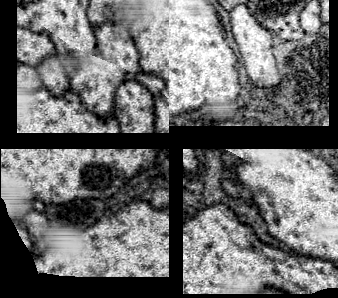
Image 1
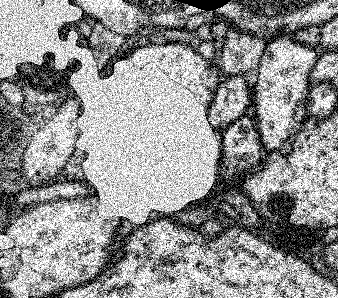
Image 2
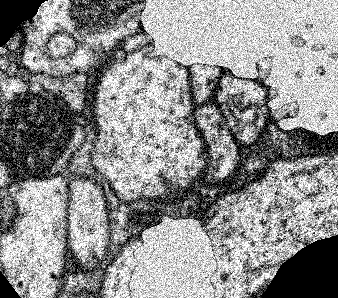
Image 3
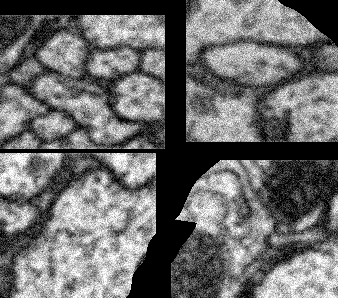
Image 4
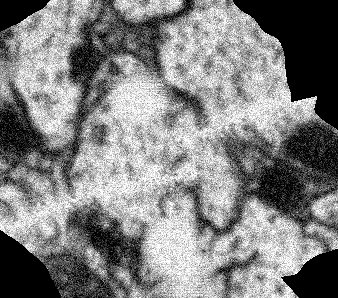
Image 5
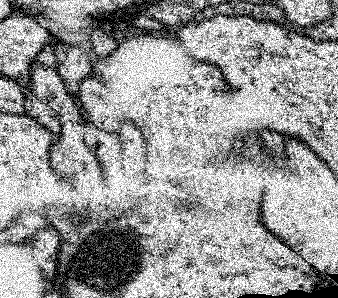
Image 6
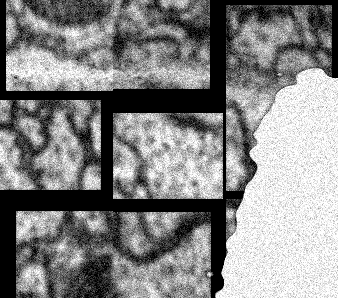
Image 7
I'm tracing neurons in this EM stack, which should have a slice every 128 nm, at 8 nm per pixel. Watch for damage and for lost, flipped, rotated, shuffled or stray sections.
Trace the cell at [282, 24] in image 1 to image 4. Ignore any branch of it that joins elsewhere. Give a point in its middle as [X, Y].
[299, 185]

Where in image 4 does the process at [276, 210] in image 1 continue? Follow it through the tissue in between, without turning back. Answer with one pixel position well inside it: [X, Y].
[335, 126]

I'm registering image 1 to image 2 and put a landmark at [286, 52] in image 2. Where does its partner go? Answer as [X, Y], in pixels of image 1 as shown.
[60, 12]

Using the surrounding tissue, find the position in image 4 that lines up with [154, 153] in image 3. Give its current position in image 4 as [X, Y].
[201, 137]

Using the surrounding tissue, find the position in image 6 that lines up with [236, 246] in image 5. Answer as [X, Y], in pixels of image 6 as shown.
[66, 148]

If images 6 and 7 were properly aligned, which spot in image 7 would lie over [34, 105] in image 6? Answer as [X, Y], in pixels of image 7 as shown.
[18, 114]

